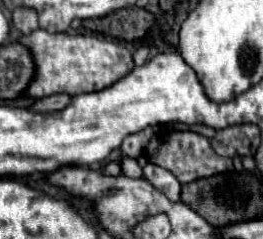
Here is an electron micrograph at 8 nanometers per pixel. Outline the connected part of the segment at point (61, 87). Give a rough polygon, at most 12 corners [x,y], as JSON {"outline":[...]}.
{"outline":[[37,29],[27,95],[101,91],[133,69],[121,43]]}

